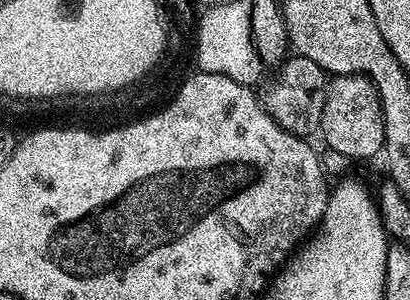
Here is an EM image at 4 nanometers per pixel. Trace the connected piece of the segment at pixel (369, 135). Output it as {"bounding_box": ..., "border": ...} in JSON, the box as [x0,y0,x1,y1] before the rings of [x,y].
{"bounding_box":[320,74,386,160],"border":[[[340,74],[329,79],[322,113],[320,135],[329,149],[351,160],[374,158],[383,153],[386,145],[382,105],[376,88],[364,74]]]}

